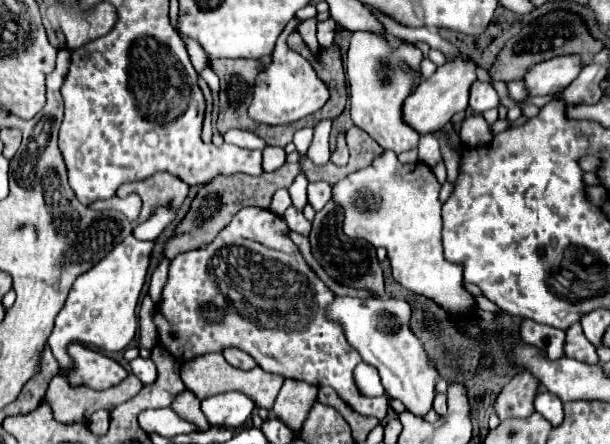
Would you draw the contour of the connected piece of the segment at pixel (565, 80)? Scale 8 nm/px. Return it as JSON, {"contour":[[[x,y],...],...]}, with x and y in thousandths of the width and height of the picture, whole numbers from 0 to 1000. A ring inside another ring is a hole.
{"contour":[[[952,126],[903,131],[870,149],[857,185],[870,216],[893,216],[930,198],[949,171],[956,149],[959,149],[959,135]]]}

